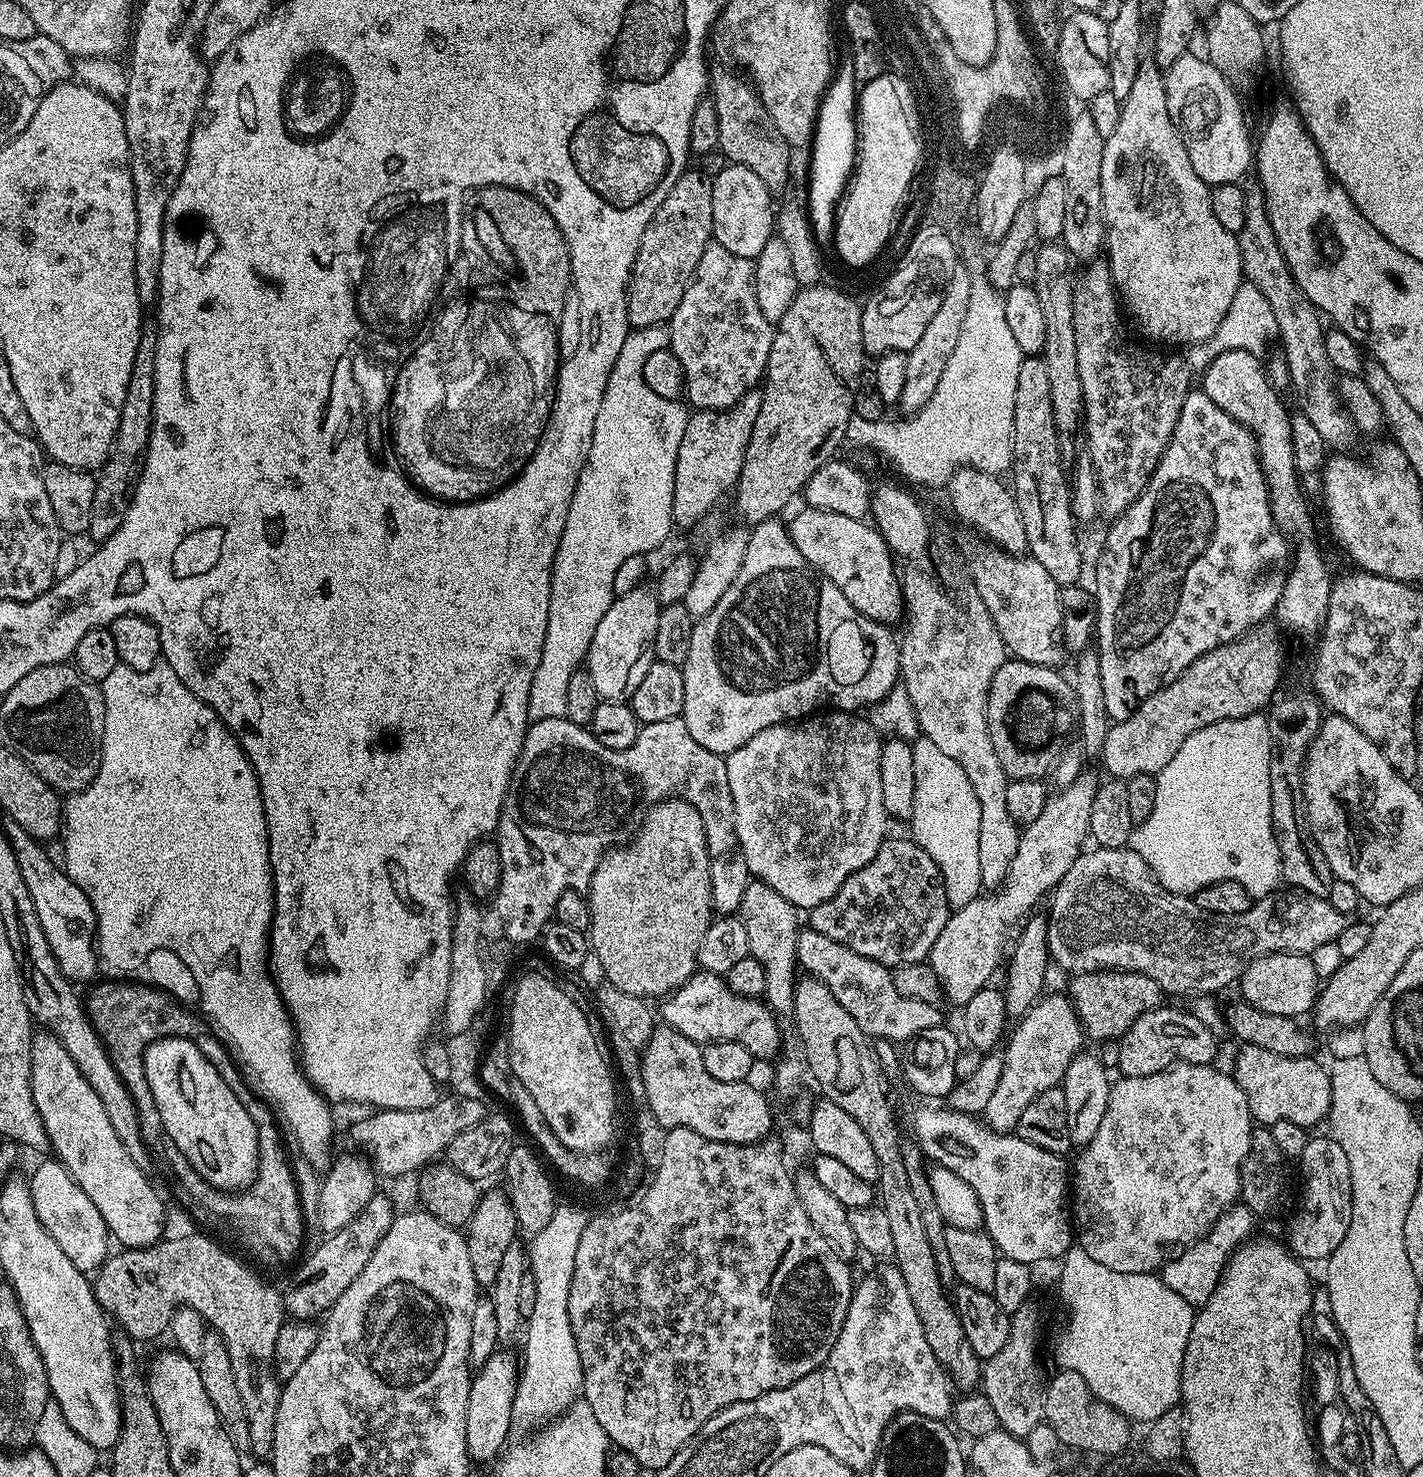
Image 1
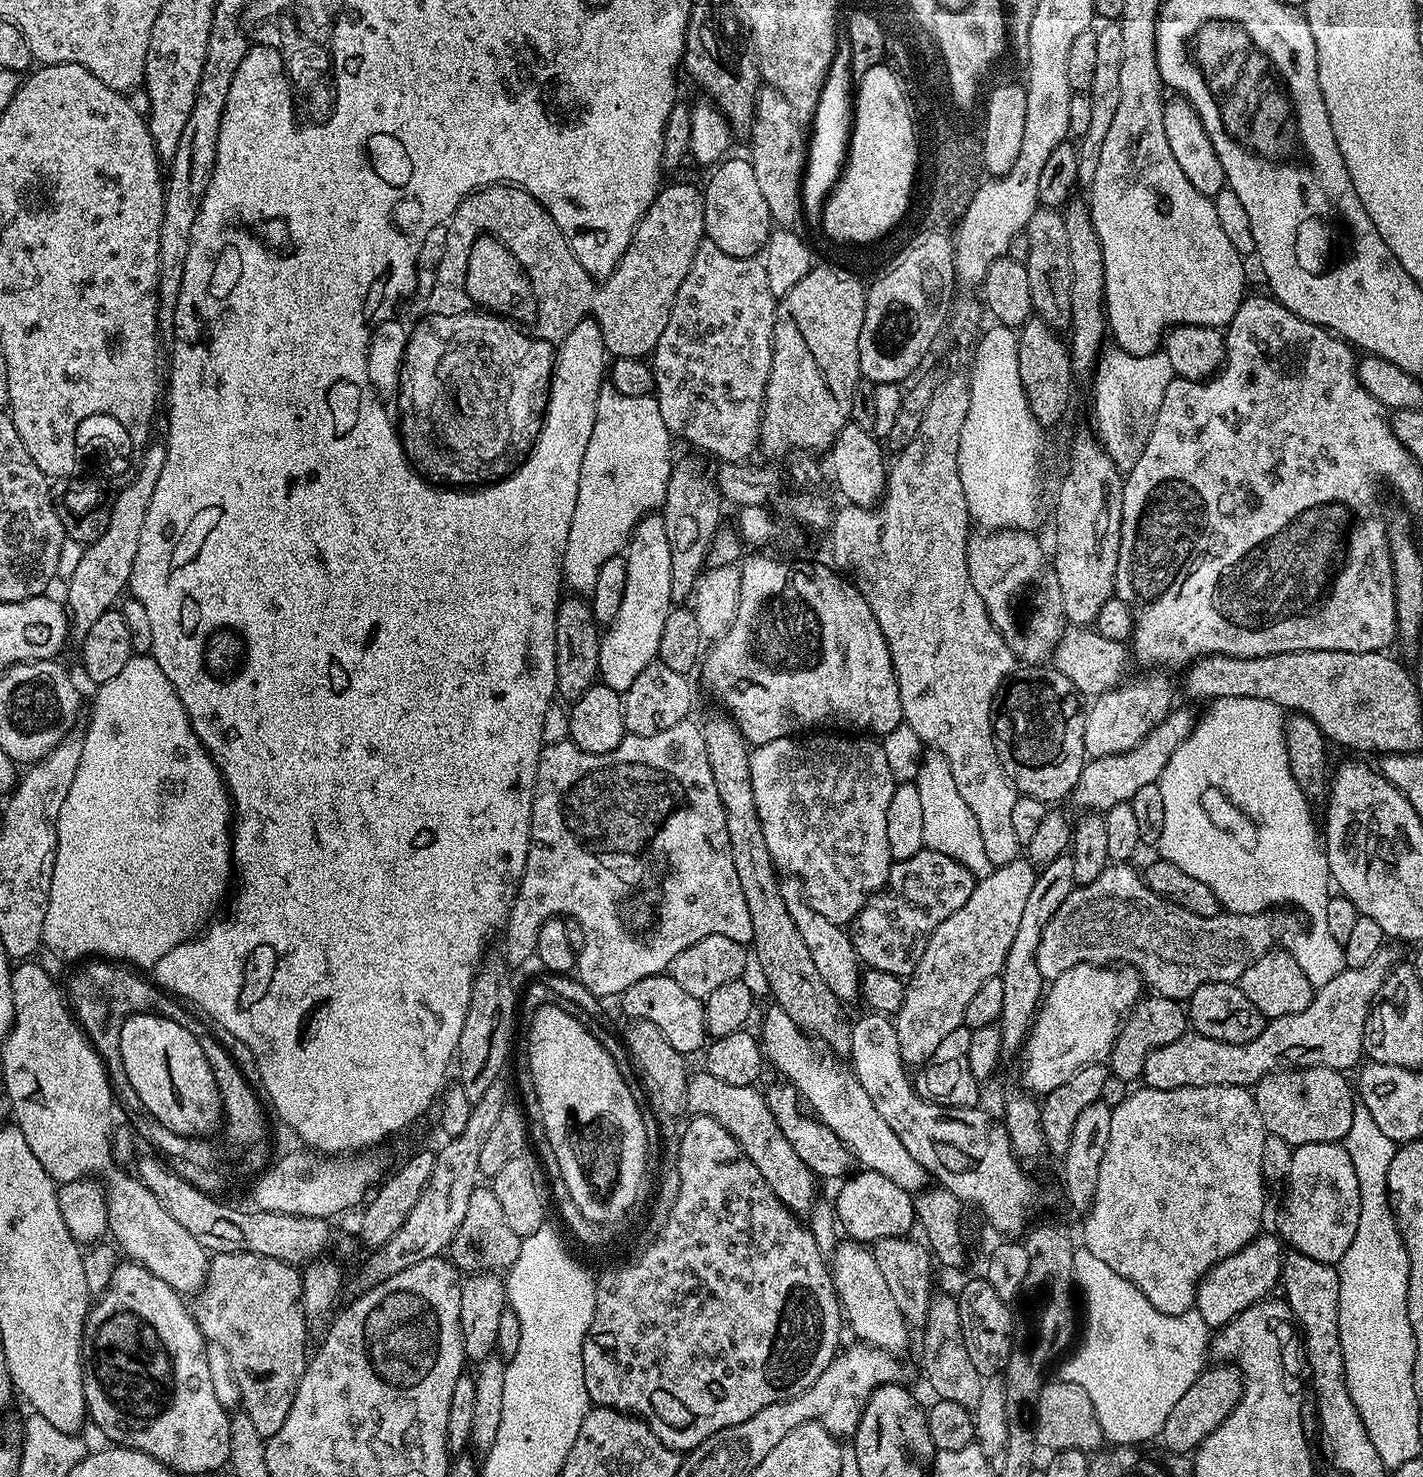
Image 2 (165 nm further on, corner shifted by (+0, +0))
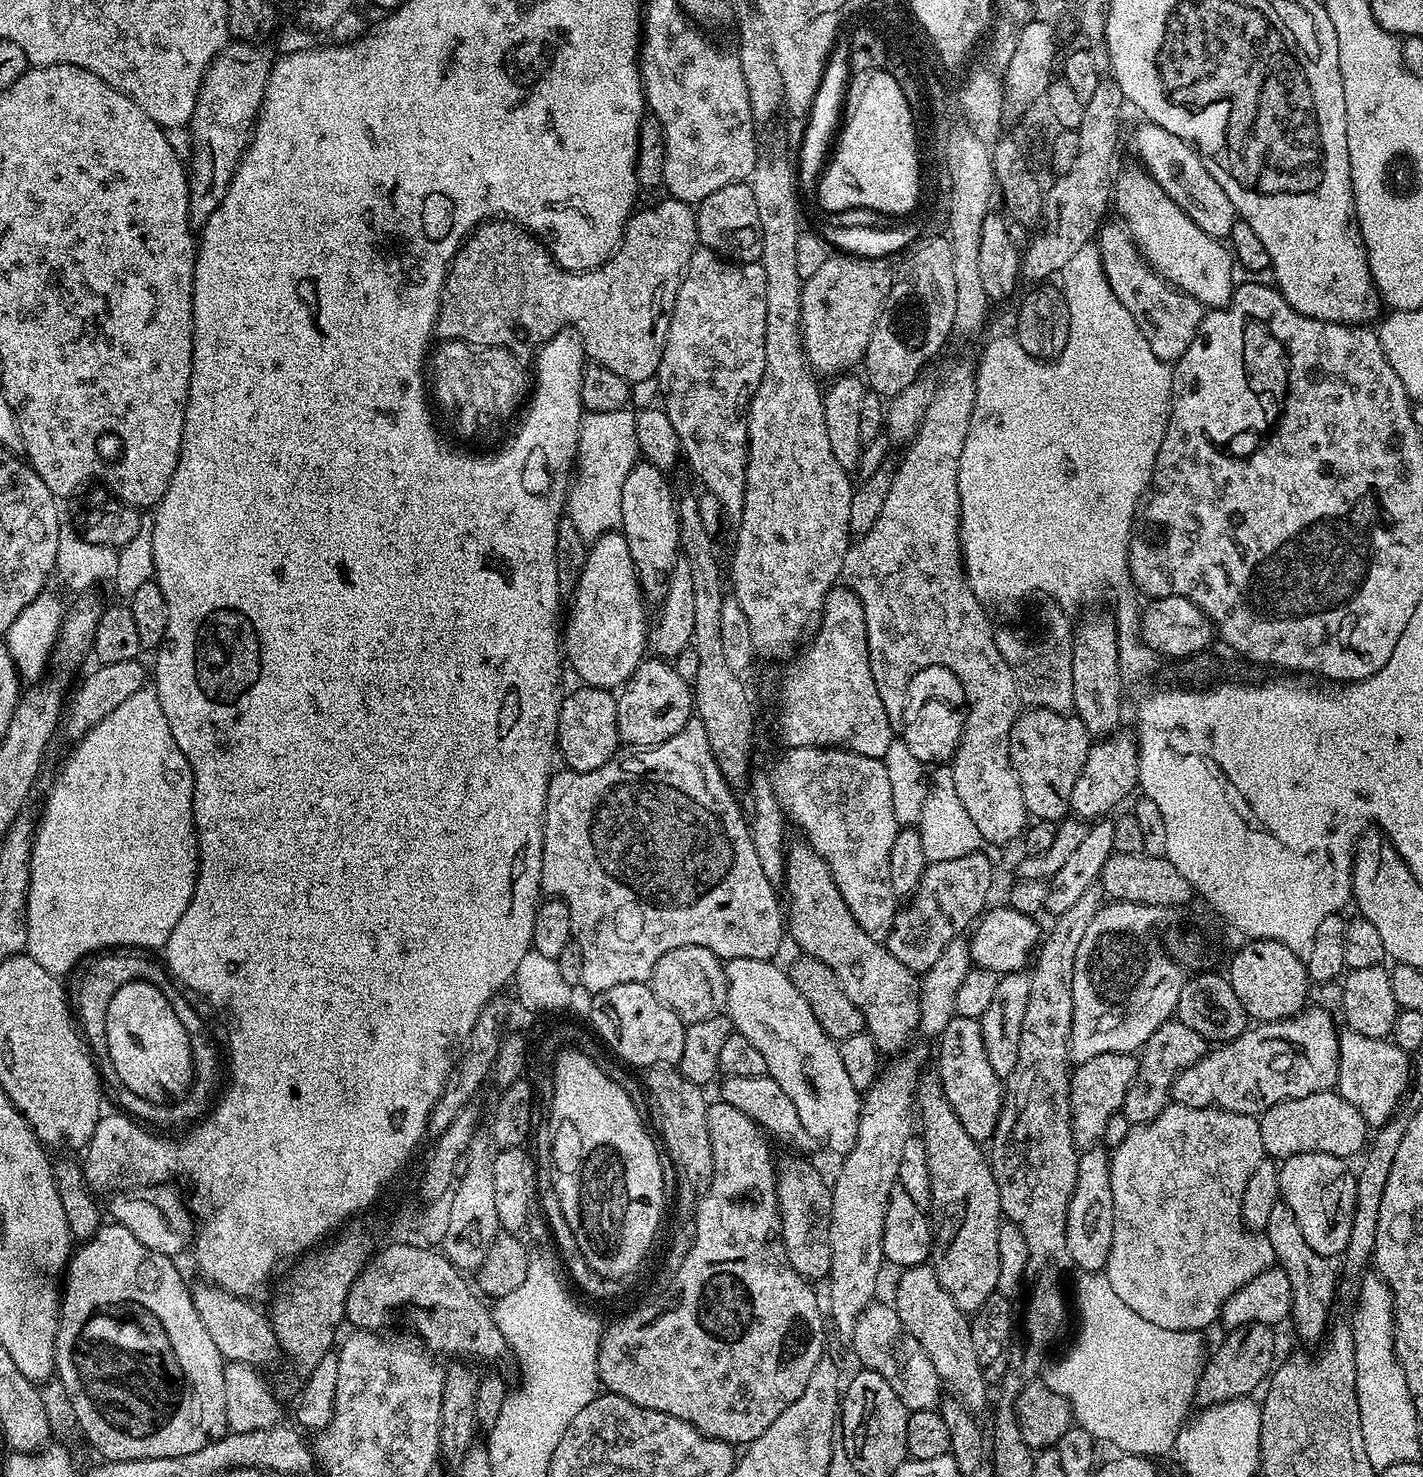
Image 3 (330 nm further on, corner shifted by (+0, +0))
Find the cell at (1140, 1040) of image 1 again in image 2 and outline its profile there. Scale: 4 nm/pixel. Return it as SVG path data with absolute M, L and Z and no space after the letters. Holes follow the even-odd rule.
M1392 946L1378 950L1378 954L1374 954L1366 966L1345 968L1338 978L1315 989L1306 1010L1268 1020L1262 1034L1245 1044L1218 1042L1189 1030L1182 1038L1166 1046L1158 1046L1150 1053L1146 1058L1143 1083L1158 1090L1219 1084L1248 1088L1256 1085L1266 1074L1286 1068L1355 1069L1362 1060L1364 1034L1370 1024L1370 1013L1386 978L1397 963L1398 957Z

